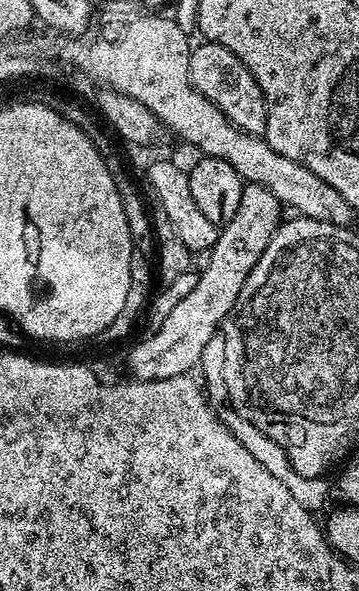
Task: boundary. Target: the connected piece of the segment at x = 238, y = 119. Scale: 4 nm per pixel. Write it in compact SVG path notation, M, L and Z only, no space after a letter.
M206 40L200 43L200 46L198 43L192 49L189 60L189 72L195 90L209 99L238 130L256 136L266 135L267 102L257 80L253 80L253 72L249 72L249 68L245 68L245 64L241 64L241 60L229 52L229 48Z

